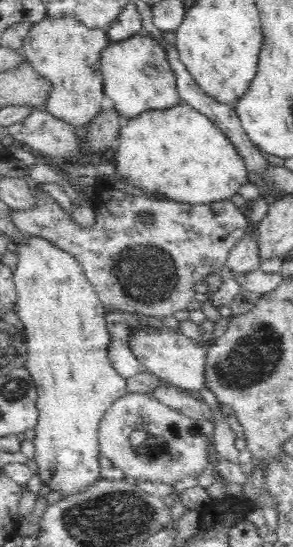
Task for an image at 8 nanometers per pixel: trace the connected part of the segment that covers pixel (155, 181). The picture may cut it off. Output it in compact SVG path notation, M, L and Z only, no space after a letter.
M181 103L175 107L172 107L170 110L163 111L146 111L145 114L141 114L137 118L133 118L132 120L128 120L127 124L120 128L118 141L116 143L118 147L117 154L115 155L113 165L115 165L115 169L117 170L117 175L123 179L123 183L135 187L135 189L139 189L139 191L143 191L145 195L161 195L163 201L168 201L171 203L179 203L180 205L188 205L188 206L199 206L199 205L209 205L209 203L219 203L223 201L227 201L226 199L230 199L233 195L239 193L241 187L243 185L247 185L248 182L248 172L245 168L241 157L237 154L235 147L231 144L225 135L221 134L219 129L215 127L215 124L209 120L209 118L205 117L205 115L199 113L197 110L193 109L193 107L189 106L187 103Z

